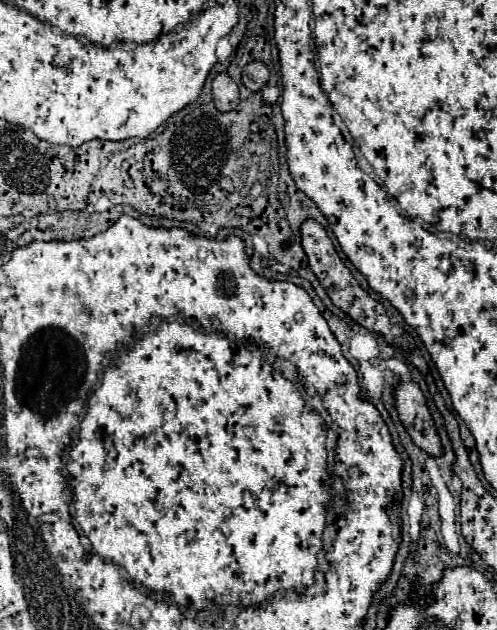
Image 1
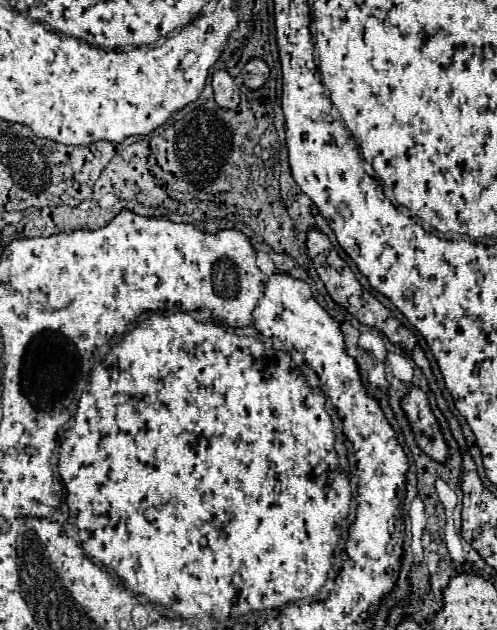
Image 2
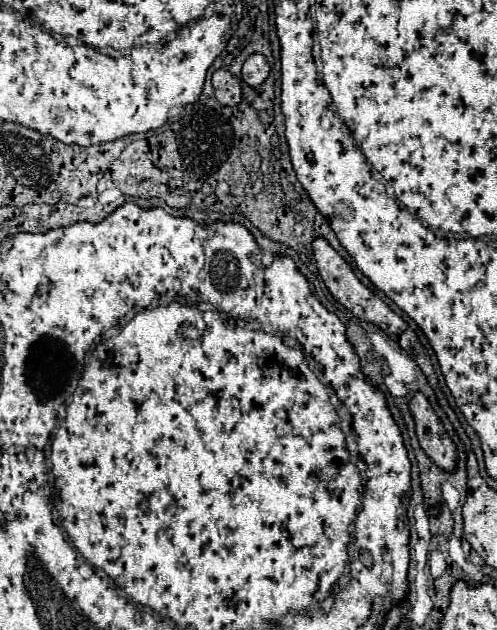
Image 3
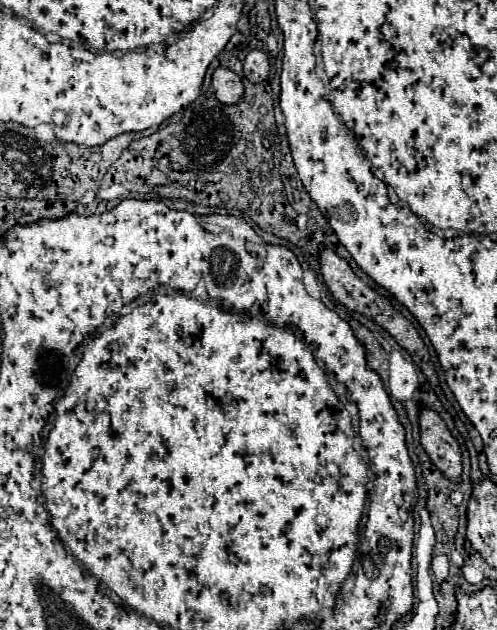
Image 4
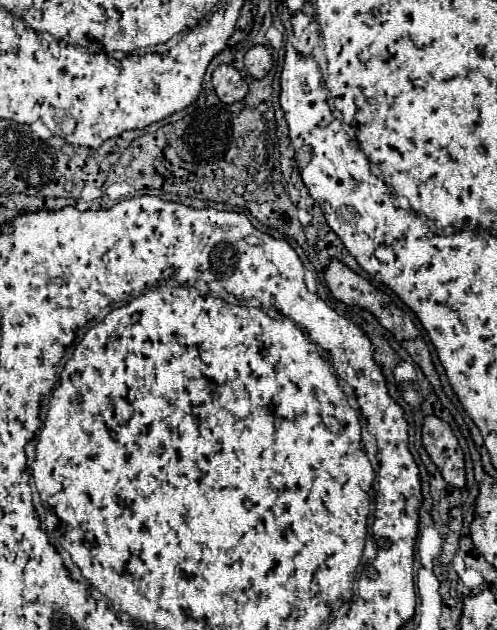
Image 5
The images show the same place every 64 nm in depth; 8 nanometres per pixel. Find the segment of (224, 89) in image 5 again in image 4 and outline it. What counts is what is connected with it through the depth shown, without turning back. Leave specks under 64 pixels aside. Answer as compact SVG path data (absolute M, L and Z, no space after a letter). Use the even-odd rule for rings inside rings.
M224 66L216 68L216 72L212 74L212 86L216 90L216 98L222 104L236 104L244 94L244 84L240 76Z

